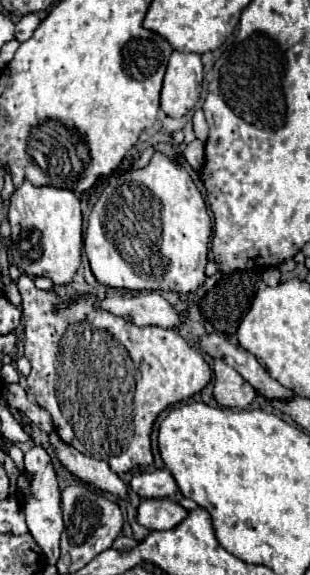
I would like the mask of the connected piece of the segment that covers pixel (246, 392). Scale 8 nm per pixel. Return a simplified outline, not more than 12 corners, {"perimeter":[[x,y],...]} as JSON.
{"perimeter":[[215,358],[213,396],[241,410],[257,392],[225,360]]}

